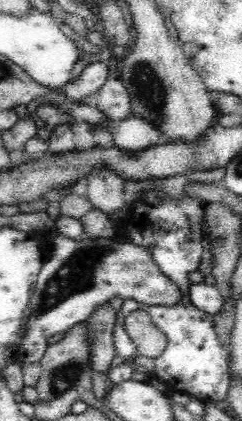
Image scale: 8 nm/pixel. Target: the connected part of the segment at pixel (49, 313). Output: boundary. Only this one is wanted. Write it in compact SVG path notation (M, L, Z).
M64 235L53 237L50 254L37 276L31 292L26 332L20 338L20 359L23 362L38 362L49 347L47 340L52 335L68 331L90 316L105 303L120 296L124 301L142 303L146 306L175 306L182 301L178 285L172 282L156 265L150 249L136 245L130 238L83 237L71 239Z

